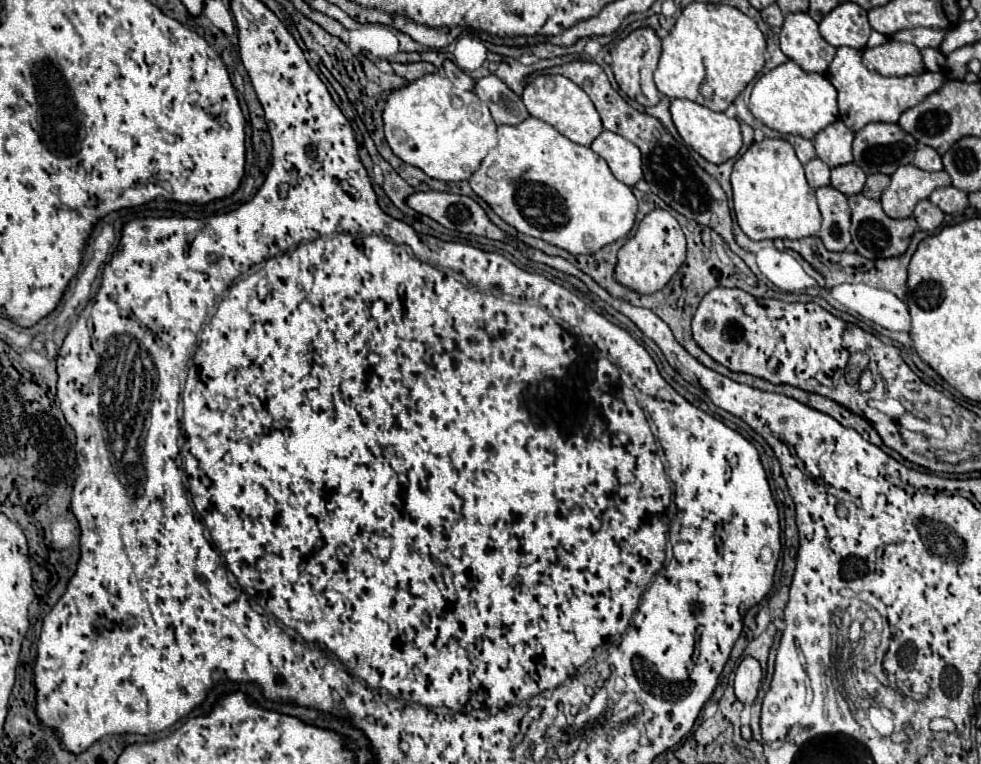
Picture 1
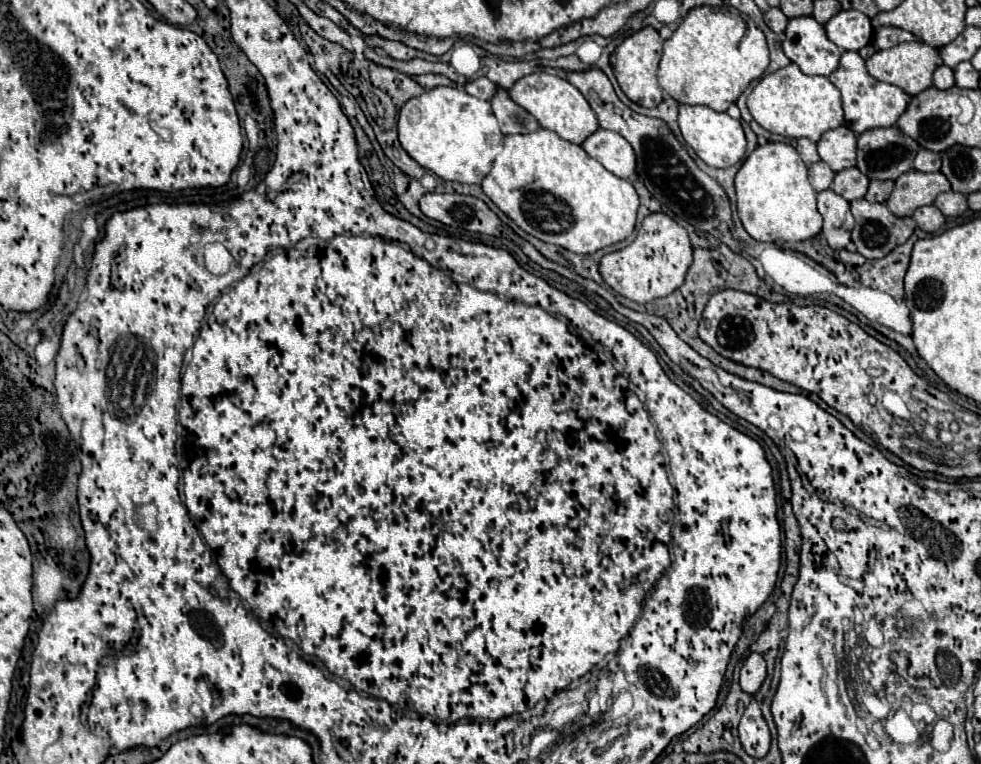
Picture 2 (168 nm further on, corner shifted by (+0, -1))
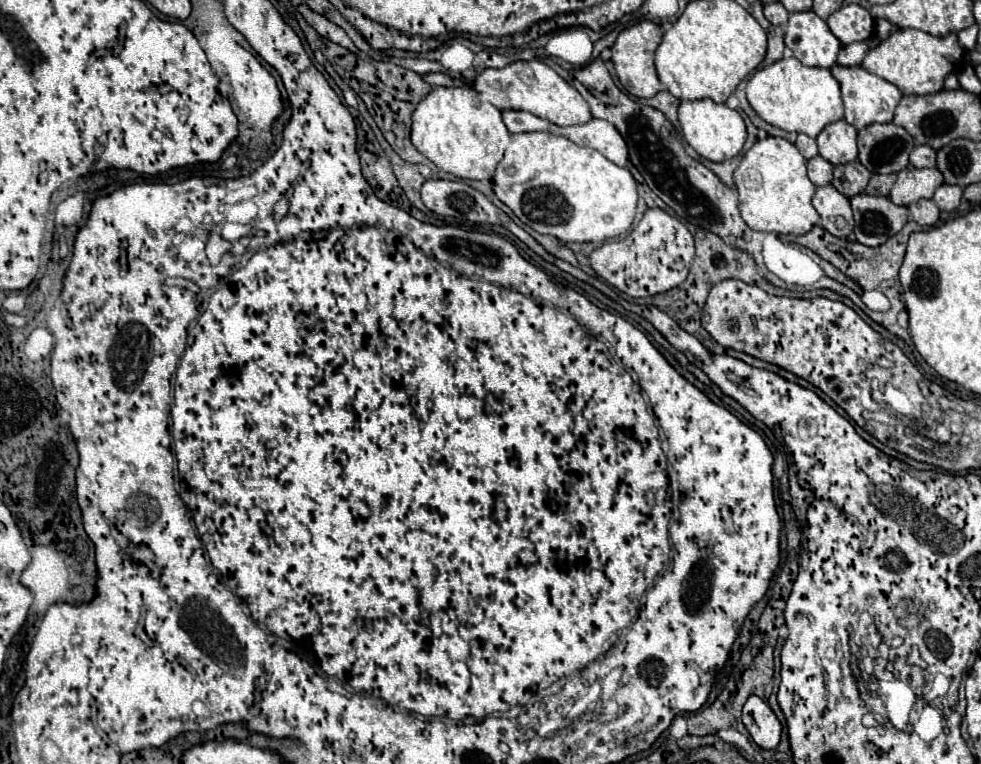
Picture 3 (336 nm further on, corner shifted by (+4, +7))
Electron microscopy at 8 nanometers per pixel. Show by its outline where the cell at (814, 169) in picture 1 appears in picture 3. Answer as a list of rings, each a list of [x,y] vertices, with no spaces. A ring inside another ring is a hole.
[[[820,155],[808,159],[808,177],[810,177],[810,181],[812,181],[814,185],[818,185],[818,187],[830,183],[830,179],[832,179],[832,169],[834,169],[834,167],[832,167],[824,157],[820,157]]]

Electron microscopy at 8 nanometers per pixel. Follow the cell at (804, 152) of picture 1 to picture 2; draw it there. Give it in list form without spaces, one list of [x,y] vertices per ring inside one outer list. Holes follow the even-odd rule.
[[[798,139],[798,153],[800,153],[800,157],[802,157],[802,161],[806,163],[806,165],[812,165],[812,163],[816,163],[820,157],[818,157],[818,151],[816,151],[816,143],[812,143],[812,141],[808,141],[808,139]]]

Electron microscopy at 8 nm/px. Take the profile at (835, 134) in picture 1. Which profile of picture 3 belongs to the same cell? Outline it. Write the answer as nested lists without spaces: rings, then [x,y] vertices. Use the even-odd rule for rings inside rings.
[[[844,119],[828,123],[816,139],[818,139],[820,155],[832,165],[850,163],[858,157],[856,129],[848,125]]]

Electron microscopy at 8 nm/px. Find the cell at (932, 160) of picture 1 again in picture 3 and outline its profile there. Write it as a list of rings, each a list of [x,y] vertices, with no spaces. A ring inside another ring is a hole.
[[[916,145],[909,155],[909,163],[912,167],[936,167],[936,151],[926,145]]]

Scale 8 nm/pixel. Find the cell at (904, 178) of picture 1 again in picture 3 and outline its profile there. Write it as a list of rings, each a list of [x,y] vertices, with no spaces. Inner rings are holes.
[[[908,165],[902,171],[898,171],[898,179],[890,191],[890,201],[906,207],[918,199],[930,199],[936,187],[940,187],[942,183],[942,173],[936,167],[918,169]]]

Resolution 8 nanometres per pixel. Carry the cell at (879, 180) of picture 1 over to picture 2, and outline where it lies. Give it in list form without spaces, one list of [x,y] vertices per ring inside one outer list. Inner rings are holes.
[[[870,181],[866,199],[870,203],[886,203],[894,189],[894,181]]]

